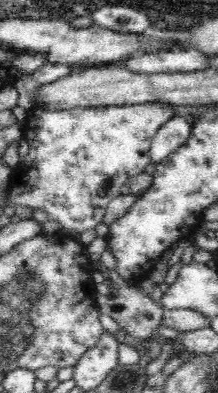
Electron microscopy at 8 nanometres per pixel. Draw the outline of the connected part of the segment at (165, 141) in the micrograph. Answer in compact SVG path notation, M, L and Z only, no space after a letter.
M174 115L153 138L150 147L151 163L158 164L164 161L178 147L184 146L192 131L191 119Z

